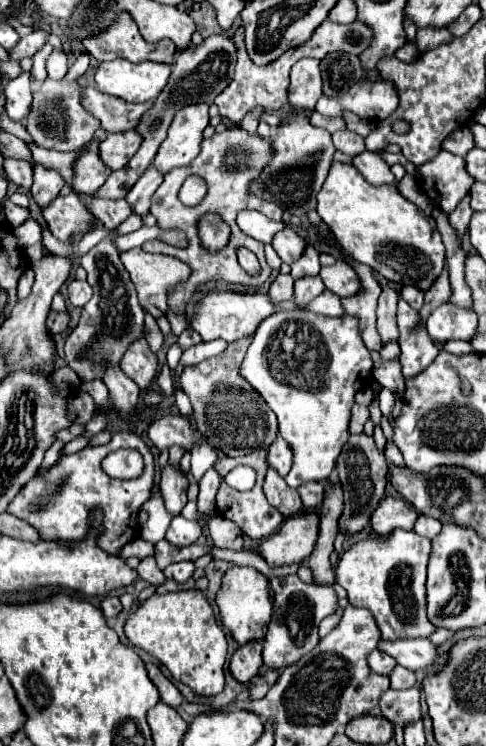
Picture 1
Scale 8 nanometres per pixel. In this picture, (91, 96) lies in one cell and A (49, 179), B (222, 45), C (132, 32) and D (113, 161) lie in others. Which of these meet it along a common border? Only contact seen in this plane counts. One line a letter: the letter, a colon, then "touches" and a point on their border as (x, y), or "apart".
A: apart
B: touches (143, 114)
C: apart
D: touches (121, 131)

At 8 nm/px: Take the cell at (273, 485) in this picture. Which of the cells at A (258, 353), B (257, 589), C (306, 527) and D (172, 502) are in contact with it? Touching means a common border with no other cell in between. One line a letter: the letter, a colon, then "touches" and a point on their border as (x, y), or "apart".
A: touches (288, 485)
B: apart
C: touches (293, 515)
D: apart

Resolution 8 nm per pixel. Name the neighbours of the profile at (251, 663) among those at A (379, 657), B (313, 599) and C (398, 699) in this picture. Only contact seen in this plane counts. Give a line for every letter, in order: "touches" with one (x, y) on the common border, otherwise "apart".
A: apart
B: touches (262, 653)
C: apart

